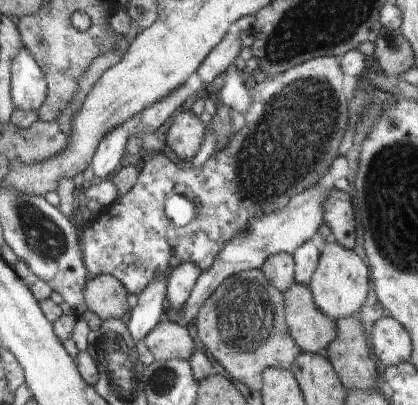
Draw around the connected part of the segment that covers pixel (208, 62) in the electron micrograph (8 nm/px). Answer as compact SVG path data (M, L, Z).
M228 32L223 40L205 56L205 60L203 60L201 66L196 70L197 76L210 87L210 83L219 74L225 73L227 68L233 64L235 58L239 56L241 49L239 35Z

